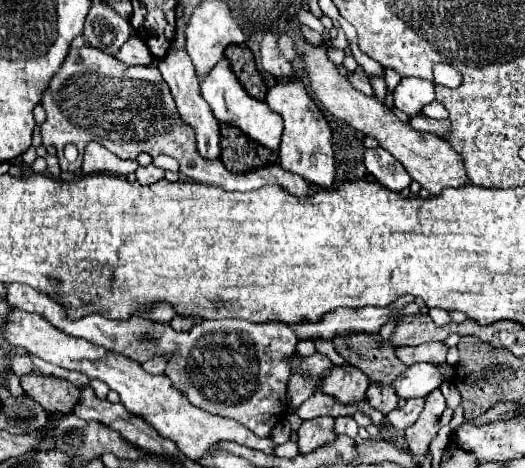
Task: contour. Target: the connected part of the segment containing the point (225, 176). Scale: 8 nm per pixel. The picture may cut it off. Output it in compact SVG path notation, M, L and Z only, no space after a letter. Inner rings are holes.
M84 45L70 49L62 67L52 77L48 89L42 95L40 105L46 111L46 121L40 127L42 145L54 145L62 171L76 171L82 167L82 155L90 141L100 143L120 159L136 159L140 153L170 155L180 163L180 175L222 187L226 191L248 191L248 185L276 183L292 195L306 199L310 183L300 175L284 171L280 163L264 165L248 173L232 173L220 159L204 159L196 151L196 135L188 123L184 123L176 111L168 83L162 79L156 65L150 67L128 67L116 57L96 51L96 47ZM72 143L78 147L78 161L68 163L64 159L64 147Z

